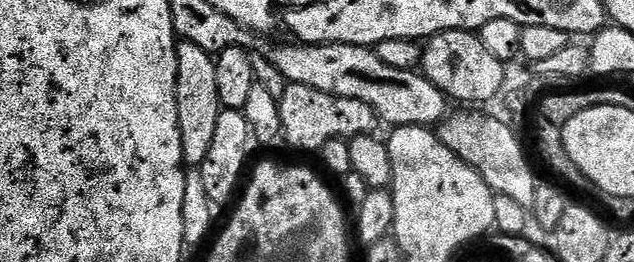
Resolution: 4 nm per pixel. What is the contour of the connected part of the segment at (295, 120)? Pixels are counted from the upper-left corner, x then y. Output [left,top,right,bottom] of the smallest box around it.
[279,84,378,151]

